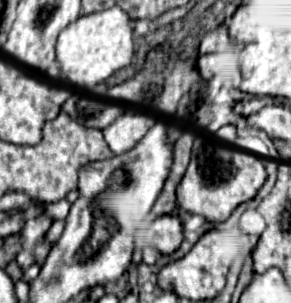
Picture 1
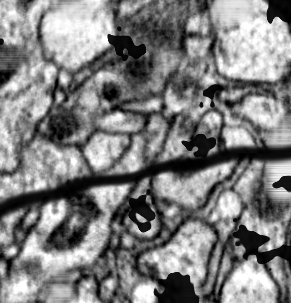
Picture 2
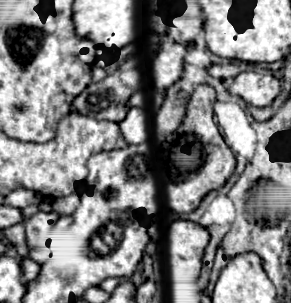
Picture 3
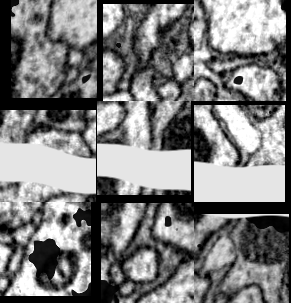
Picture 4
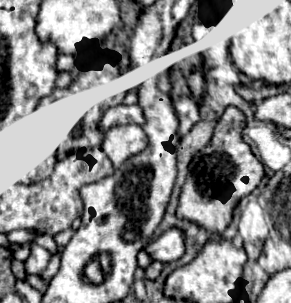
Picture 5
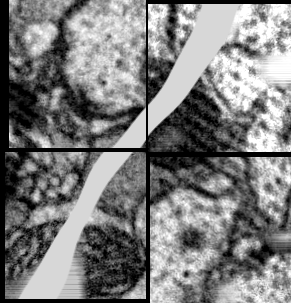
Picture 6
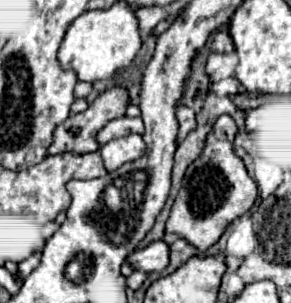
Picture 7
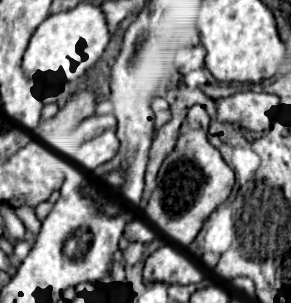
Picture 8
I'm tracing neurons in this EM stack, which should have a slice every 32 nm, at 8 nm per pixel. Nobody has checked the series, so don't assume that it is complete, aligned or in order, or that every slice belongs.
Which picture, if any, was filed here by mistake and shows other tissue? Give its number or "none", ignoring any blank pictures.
6

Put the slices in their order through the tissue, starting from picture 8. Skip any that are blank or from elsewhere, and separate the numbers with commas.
8, 7, 5, 4, 3, 2, 1

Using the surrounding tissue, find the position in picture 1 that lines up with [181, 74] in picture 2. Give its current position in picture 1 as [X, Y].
[193, 95]

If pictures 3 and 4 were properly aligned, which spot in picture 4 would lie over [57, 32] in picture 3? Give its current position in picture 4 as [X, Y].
[37, 37]

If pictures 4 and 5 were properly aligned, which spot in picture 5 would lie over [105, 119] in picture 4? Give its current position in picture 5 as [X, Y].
[127, 144]

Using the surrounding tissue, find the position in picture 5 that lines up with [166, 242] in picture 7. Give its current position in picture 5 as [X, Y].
[178, 230]

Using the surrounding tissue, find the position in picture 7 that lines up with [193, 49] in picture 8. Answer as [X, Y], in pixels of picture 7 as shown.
[225, 58]

